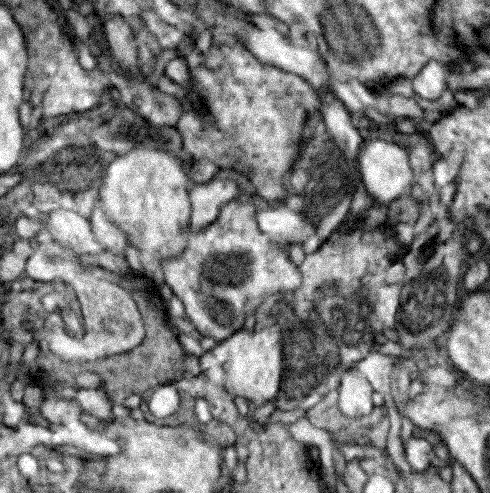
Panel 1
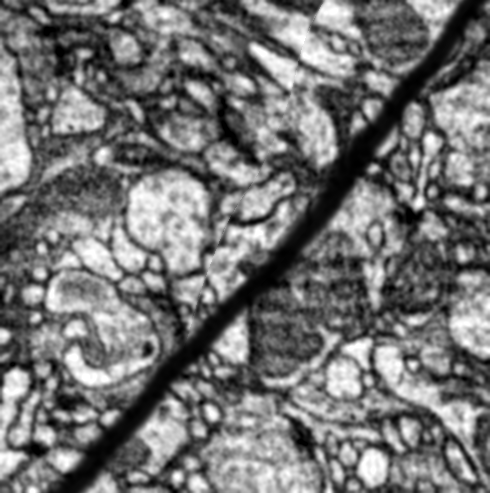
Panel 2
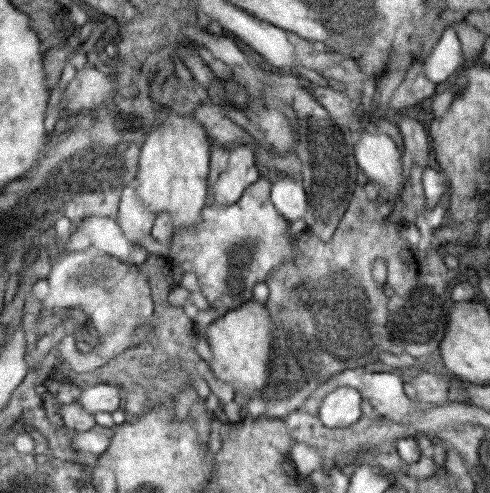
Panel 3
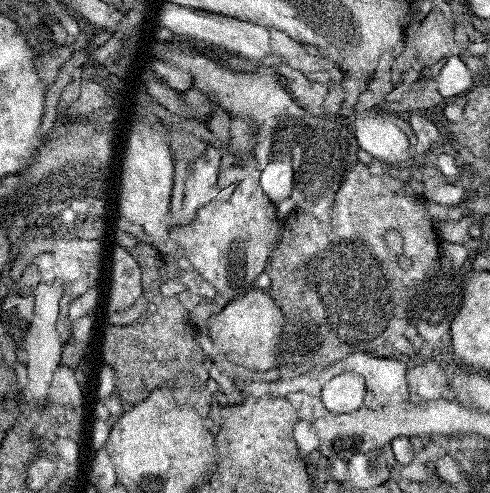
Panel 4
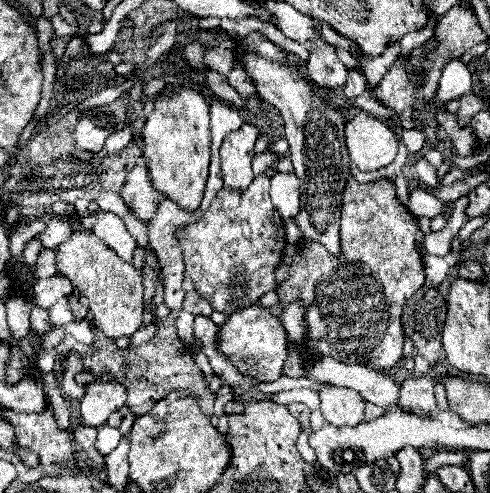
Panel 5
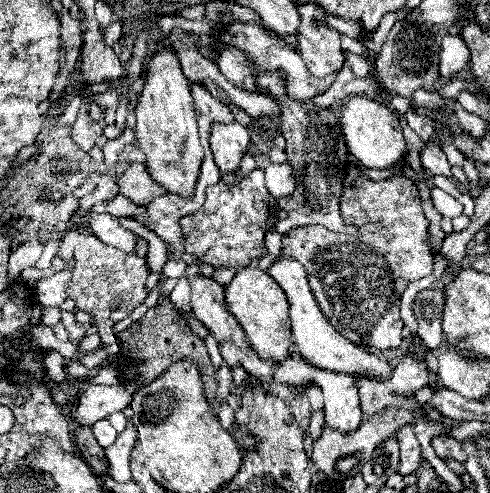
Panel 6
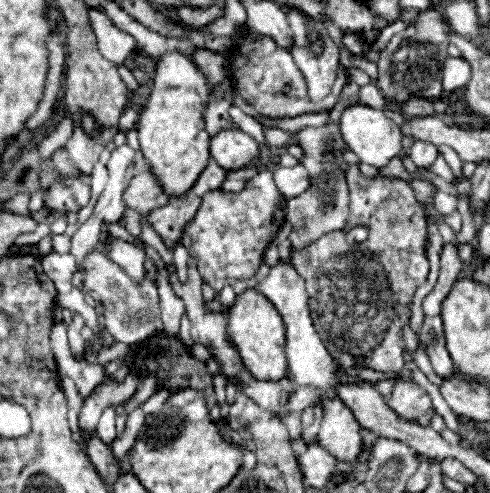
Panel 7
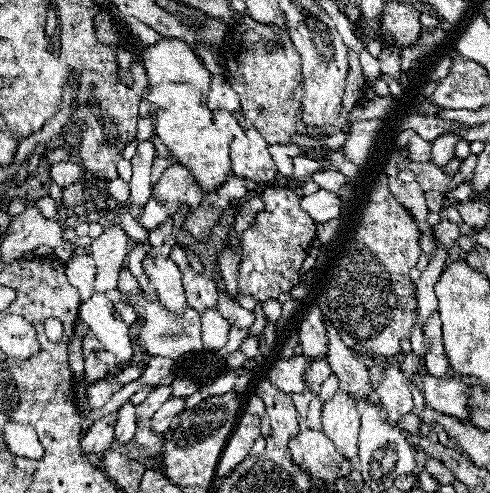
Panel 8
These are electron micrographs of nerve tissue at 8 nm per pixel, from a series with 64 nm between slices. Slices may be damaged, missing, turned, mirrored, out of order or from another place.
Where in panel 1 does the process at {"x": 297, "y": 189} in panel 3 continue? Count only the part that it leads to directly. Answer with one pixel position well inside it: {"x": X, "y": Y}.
{"x": 281, "y": 226}

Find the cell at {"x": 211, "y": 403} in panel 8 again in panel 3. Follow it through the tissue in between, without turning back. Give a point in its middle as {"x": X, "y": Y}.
{"x": 158, "y": 466}

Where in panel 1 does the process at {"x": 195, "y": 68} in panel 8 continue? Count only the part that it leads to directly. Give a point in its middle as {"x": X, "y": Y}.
{"x": 145, "y": 195}

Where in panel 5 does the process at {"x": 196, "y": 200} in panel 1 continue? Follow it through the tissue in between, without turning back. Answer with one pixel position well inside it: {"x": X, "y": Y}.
{"x": 236, "y": 157}

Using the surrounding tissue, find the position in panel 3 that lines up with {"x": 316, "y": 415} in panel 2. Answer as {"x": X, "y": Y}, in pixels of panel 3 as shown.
{"x": 306, "y": 444}

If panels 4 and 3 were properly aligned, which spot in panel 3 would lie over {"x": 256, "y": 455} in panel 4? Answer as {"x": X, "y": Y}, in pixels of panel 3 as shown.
{"x": 256, "y": 478}

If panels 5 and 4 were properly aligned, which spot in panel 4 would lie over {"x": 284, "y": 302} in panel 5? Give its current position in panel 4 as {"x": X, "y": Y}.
{"x": 280, "y": 281}

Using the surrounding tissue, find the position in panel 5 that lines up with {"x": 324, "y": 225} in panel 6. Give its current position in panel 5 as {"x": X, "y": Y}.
{"x": 328, "y": 245}

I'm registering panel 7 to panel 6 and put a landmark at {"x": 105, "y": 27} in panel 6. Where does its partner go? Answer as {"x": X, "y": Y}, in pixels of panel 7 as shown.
{"x": 102, "y": 39}

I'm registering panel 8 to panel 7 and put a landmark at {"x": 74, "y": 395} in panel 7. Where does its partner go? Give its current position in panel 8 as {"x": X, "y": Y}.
{"x": 87, "y": 412}

